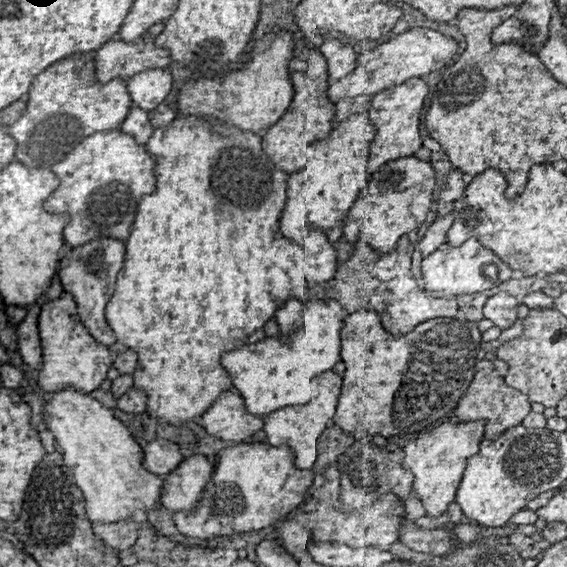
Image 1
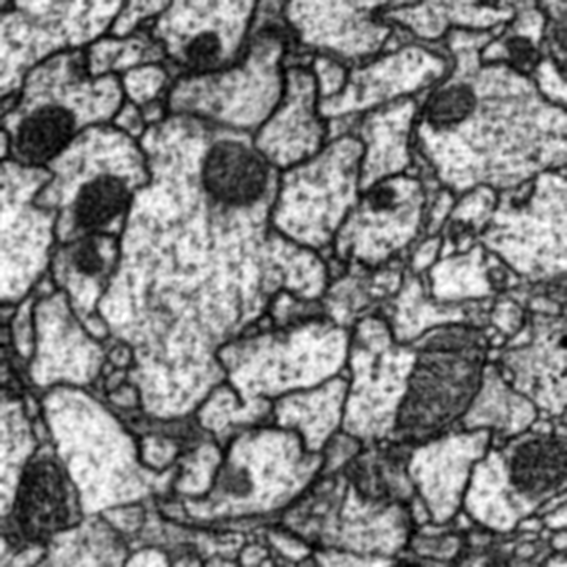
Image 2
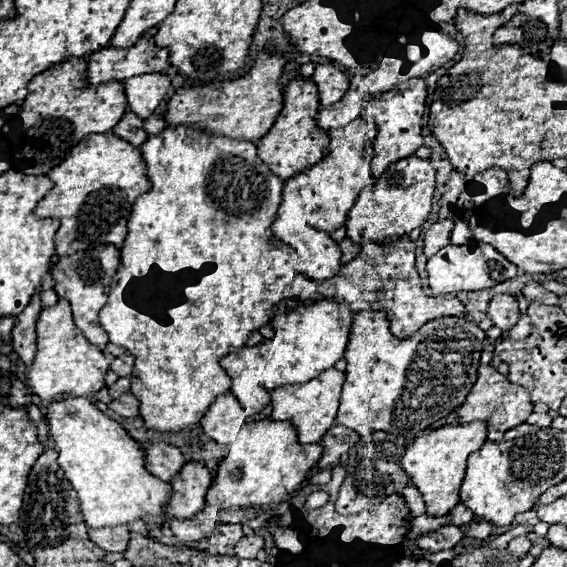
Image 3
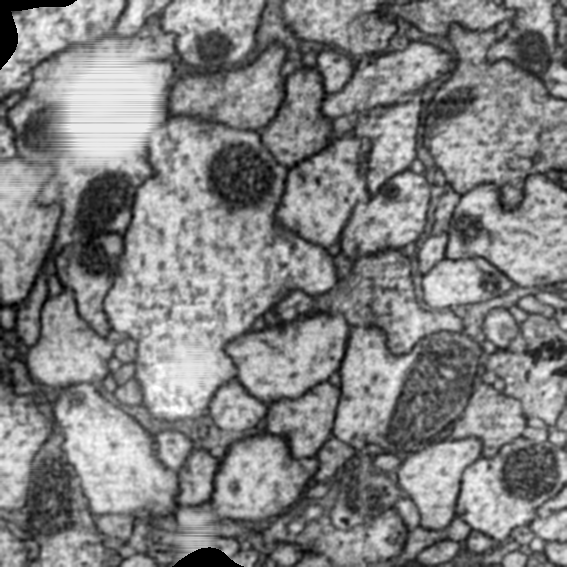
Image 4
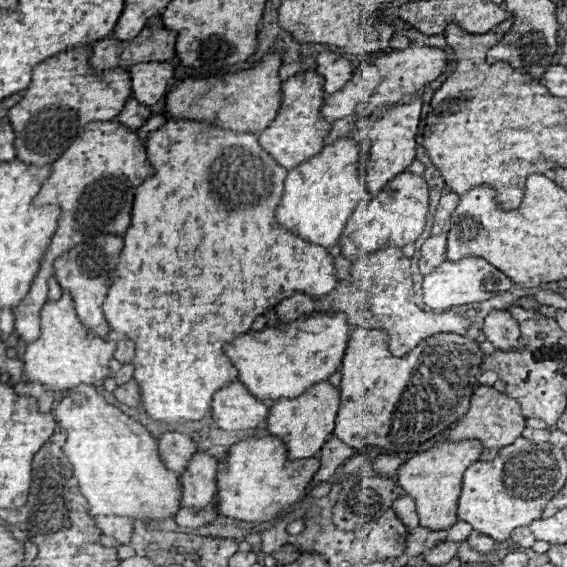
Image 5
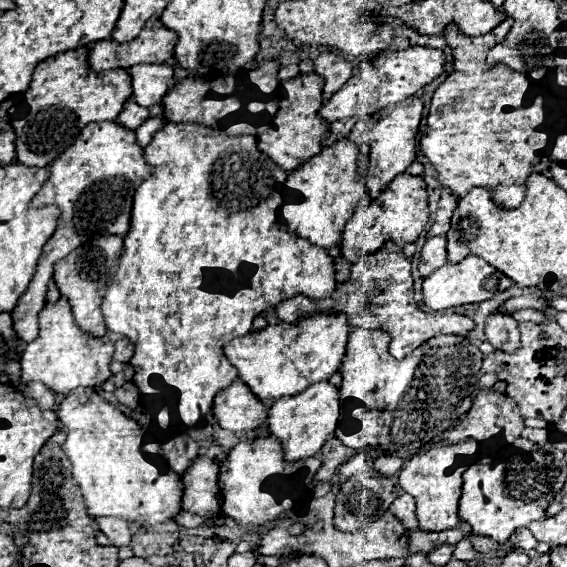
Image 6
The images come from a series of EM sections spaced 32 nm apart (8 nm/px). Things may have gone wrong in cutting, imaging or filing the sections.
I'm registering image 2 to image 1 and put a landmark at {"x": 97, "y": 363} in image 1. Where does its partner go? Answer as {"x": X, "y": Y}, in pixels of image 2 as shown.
{"x": 90, "y": 357}

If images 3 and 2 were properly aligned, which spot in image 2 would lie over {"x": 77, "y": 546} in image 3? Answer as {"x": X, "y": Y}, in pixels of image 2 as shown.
{"x": 90, "y": 527}

